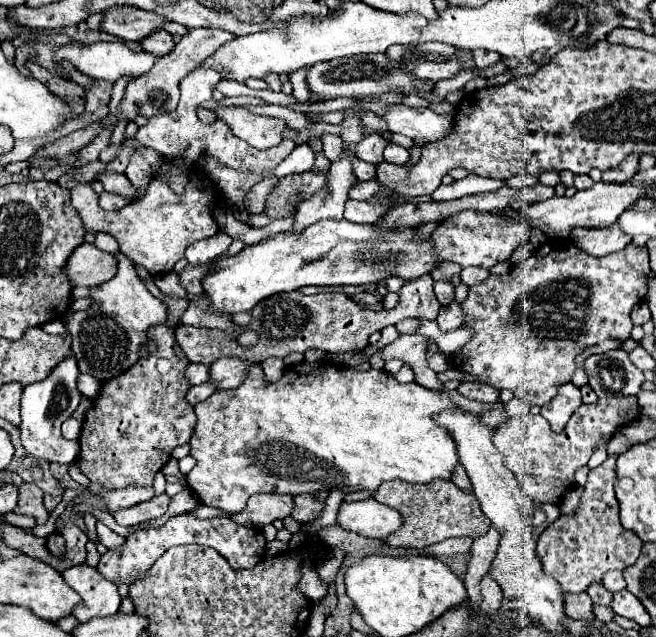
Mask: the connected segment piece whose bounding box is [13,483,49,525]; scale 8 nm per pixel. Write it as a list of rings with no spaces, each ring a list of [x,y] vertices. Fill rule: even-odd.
[[[23,483],[21,485],[21,493],[19,493],[19,503],[13,509],[13,513],[32,516],[37,525],[43,525],[49,518],[43,504],[43,491],[33,485],[33,483]]]

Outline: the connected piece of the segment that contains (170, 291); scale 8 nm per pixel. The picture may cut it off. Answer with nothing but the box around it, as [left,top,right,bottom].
[155,273,187,297]

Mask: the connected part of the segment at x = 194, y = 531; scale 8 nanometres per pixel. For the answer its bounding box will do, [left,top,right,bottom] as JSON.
[97,515,265,585]

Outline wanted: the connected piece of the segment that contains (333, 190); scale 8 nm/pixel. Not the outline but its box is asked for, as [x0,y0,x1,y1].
[289,159,357,233]

